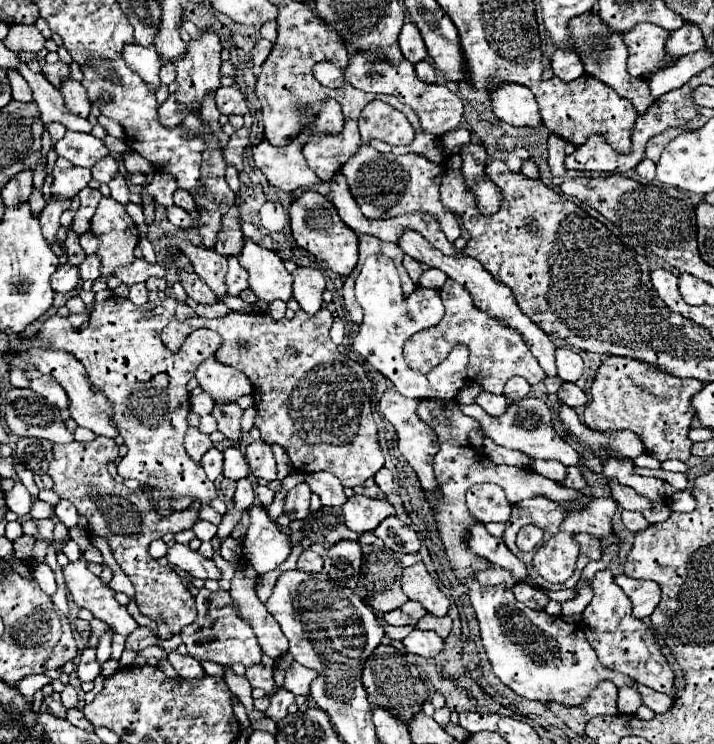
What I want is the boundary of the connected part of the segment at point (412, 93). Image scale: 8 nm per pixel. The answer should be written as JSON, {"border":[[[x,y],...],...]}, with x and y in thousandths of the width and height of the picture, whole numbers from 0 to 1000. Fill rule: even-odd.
{"border":[[[501,70],[490,81],[490,86],[487,86],[487,91],[479,102],[485,105],[485,110],[493,110],[493,116],[499,116],[507,124],[527,124],[527,126],[555,129],[563,140],[574,142],[585,153],[591,175],[605,180],[605,183],[619,183],[630,175],[639,175],[639,169],[647,160],[650,144],[641,129],[625,116],[597,113],[597,110],[585,108],[585,102],[580,97],[580,86],[574,86],[571,81],[563,81],[563,86],[549,89],[549,86],[538,83],[535,78],[529,78],[529,75],[515,75],[510,70]]]}

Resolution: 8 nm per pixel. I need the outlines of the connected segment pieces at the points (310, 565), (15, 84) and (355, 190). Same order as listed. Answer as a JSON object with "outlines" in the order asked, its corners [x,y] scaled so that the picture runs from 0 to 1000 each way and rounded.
{"outlines":[[[[426,739],[420,745],[420,750],[417,750],[417,761],[415,763],[426,766],[426,769],[448,769],[451,766],[451,747]]],[[[8,94],[8,102],[11,102],[11,110],[17,116],[17,132],[28,134],[28,137],[42,137],[45,121],[42,121],[39,110],[22,94]]],[[[507,183],[506,187],[507,194],[501,196],[501,204],[482,220],[479,234],[485,237],[490,258],[504,274],[507,288],[513,293],[552,293],[574,285],[597,285],[616,296],[616,309],[630,325],[636,325],[644,317],[644,301],[639,290],[622,282],[613,269],[613,253],[616,239],[622,234],[622,223],[597,215],[597,210],[591,207],[532,207],[515,195],[518,188],[513,191]]]]}

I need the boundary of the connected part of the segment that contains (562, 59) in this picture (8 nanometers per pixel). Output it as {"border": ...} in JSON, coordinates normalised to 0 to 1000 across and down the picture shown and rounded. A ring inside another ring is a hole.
{"border":[[[779,67],[773,78],[773,97],[790,110],[801,110],[818,99],[818,86],[807,70]]]}

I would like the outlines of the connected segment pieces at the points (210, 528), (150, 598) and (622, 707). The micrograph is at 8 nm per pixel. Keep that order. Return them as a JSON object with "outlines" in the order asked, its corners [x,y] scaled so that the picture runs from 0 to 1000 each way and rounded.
{"outlines":[[[[277,699],[277,704],[272,704],[272,718],[286,728],[286,726],[294,726],[300,718],[303,718],[303,704],[297,702],[289,702],[289,699]]],[[[134,586],[132,594],[123,597],[106,591],[90,599],[78,597],[67,640],[76,645],[76,661],[84,669],[98,672],[106,680],[109,691],[120,694],[126,715],[146,720],[154,728],[162,755],[190,790],[188,804],[193,820],[210,833],[224,831],[238,844],[241,852],[249,852],[255,841],[275,833],[272,804],[244,766],[224,761],[207,745],[207,734],[213,726],[227,723],[232,715],[252,715],[269,710],[269,704],[277,699],[277,685],[263,683],[258,688],[238,688],[227,694],[213,683],[213,677],[196,659],[182,659],[151,637],[148,624],[162,613],[165,613],[165,597],[146,586]]],[[[868,925],[866,927],[866,957],[891,960],[896,946],[899,946],[899,938],[888,925]]]]}

